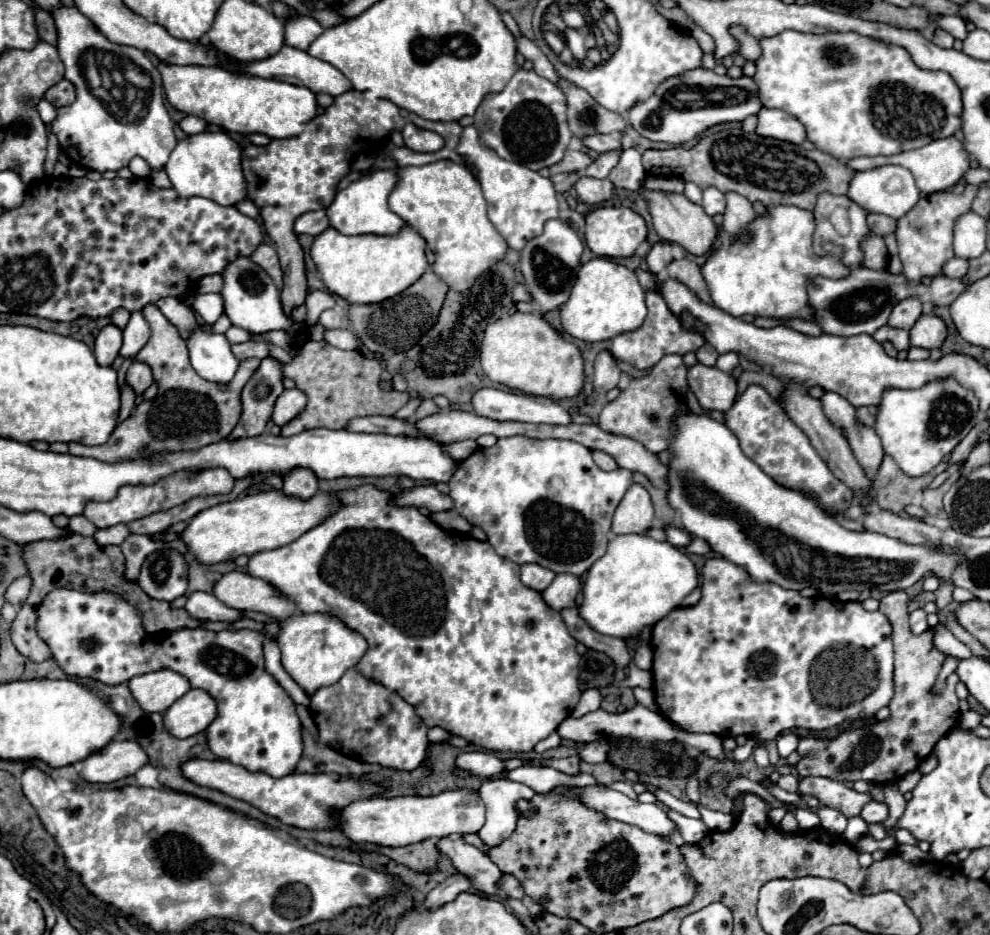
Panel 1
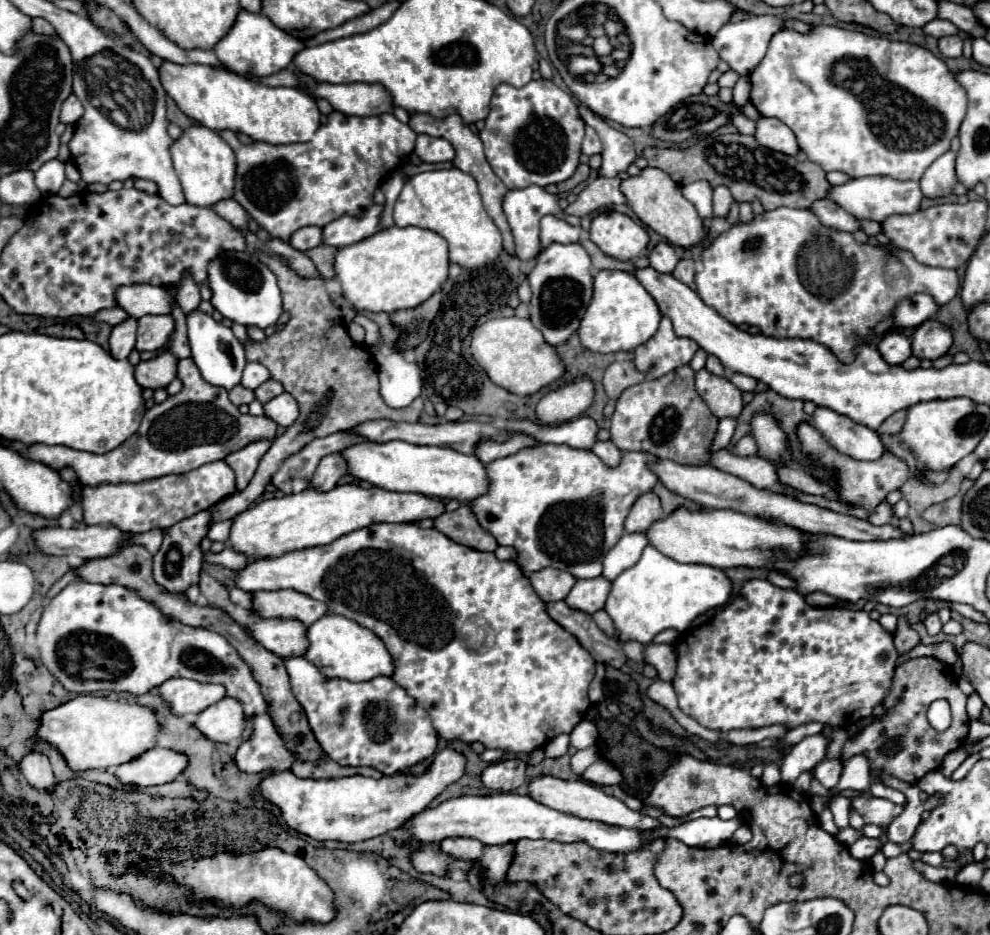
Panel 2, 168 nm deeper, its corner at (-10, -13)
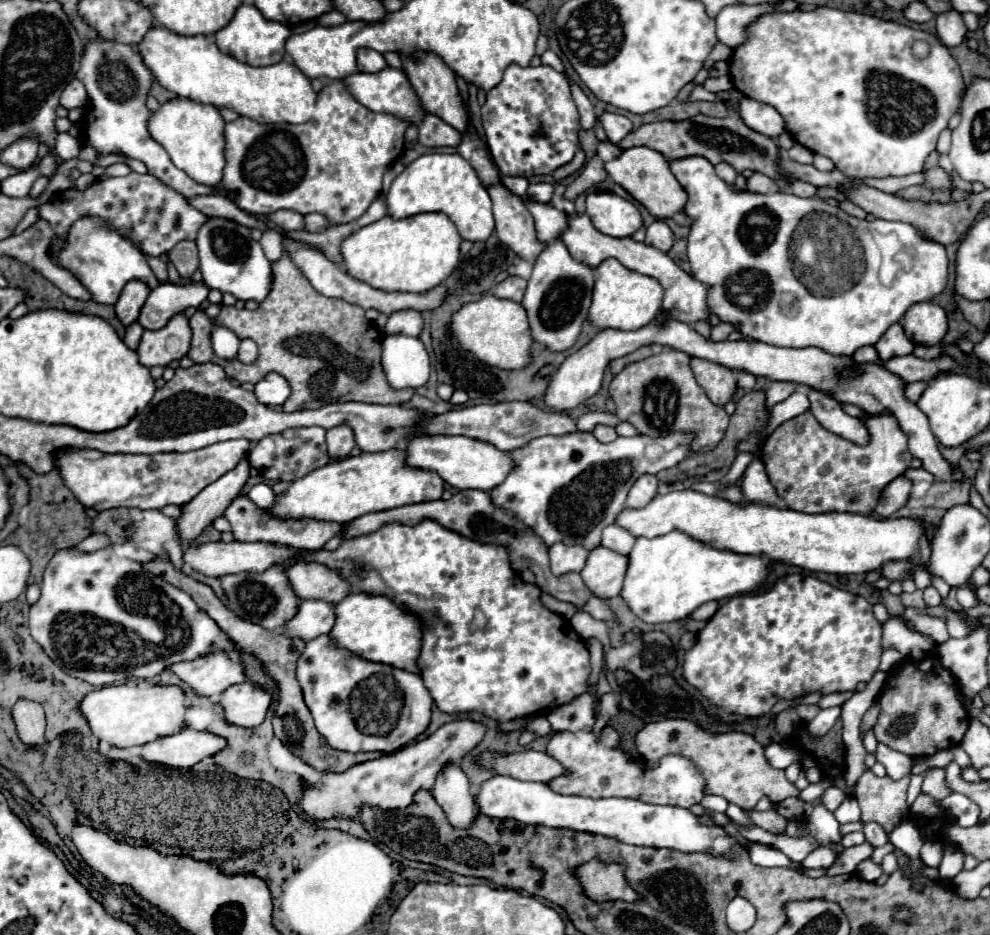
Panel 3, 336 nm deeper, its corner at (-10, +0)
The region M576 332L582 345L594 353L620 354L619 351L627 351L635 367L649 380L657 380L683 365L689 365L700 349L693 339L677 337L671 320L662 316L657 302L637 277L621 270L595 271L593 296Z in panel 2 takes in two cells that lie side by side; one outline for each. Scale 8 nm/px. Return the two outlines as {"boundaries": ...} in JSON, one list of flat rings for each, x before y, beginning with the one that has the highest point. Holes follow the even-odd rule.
{"boundaries":[[[599,270,594,273,594,291,590,305,587,307,585,316,581,319,579,330,576,332,582,345,594,353,620,354,619,351,627,351,627,354,631,354,635,348,653,337,661,319,662,313,660,313,657,302,649,295,649,292,645,290,634,274,621,270]],[[662,316,657,332,635,348,630,358,635,367,647,375,646,379,657,380,683,365,689,365,698,349,700,347,693,339,677,337,671,320]]]}

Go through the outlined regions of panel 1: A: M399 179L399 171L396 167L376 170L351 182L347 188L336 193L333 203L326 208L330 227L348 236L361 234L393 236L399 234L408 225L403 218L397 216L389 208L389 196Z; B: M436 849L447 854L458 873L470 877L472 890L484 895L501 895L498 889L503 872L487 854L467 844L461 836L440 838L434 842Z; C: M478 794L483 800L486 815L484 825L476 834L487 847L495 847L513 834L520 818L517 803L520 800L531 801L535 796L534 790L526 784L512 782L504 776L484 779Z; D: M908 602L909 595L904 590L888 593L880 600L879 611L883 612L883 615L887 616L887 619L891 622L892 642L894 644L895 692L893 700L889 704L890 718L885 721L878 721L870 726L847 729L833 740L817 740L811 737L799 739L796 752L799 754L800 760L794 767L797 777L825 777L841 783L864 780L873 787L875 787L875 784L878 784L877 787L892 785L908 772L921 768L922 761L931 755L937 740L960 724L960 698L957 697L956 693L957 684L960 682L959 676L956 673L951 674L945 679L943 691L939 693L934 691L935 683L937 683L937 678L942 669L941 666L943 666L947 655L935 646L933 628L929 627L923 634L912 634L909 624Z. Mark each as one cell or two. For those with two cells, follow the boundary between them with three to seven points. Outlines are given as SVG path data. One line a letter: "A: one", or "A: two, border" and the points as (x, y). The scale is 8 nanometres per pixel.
A: one
B: one
C: one
D: one

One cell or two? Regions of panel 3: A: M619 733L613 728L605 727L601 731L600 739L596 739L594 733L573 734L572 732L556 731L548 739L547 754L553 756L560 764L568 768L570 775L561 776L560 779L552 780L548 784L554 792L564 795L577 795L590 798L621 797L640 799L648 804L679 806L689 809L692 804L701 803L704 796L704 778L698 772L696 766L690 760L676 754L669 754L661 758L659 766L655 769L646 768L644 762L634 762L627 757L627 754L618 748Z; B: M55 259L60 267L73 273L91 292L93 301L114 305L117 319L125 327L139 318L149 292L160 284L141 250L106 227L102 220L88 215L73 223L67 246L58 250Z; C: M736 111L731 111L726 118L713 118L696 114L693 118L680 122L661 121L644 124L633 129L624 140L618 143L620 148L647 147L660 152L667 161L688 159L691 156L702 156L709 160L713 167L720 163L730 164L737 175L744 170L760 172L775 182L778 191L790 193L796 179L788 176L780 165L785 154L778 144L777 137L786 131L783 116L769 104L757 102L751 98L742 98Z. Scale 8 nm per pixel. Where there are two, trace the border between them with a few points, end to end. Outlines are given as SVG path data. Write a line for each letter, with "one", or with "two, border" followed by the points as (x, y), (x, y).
A: one
B: two, border (151, 289), (141, 281), (133, 279), (122, 288), (114, 305)
C: two, border (737, 111), (749, 127), (774, 139)

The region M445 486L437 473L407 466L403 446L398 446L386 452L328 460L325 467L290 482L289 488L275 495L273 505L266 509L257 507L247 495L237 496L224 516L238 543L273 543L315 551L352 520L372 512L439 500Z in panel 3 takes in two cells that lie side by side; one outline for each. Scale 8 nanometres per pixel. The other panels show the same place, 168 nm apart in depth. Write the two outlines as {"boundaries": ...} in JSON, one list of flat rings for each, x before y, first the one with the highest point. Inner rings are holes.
{"boundaries":[[[398,446,386,452,363,452,341,460,328,460,325,467,290,482,289,488,275,495,273,505,264,512,279,520,311,519,347,526,364,514,439,500,445,486,446,482,437,473,407,466,403,446]],[[247,495,237,496,224,513,229,521,230,532,238,543,273,543,293,548,315,551,325,546,328,540,339,533,343,525,338,523,321,523,318,520,279,520,268,516,264,509,259,508,247,498]]]}

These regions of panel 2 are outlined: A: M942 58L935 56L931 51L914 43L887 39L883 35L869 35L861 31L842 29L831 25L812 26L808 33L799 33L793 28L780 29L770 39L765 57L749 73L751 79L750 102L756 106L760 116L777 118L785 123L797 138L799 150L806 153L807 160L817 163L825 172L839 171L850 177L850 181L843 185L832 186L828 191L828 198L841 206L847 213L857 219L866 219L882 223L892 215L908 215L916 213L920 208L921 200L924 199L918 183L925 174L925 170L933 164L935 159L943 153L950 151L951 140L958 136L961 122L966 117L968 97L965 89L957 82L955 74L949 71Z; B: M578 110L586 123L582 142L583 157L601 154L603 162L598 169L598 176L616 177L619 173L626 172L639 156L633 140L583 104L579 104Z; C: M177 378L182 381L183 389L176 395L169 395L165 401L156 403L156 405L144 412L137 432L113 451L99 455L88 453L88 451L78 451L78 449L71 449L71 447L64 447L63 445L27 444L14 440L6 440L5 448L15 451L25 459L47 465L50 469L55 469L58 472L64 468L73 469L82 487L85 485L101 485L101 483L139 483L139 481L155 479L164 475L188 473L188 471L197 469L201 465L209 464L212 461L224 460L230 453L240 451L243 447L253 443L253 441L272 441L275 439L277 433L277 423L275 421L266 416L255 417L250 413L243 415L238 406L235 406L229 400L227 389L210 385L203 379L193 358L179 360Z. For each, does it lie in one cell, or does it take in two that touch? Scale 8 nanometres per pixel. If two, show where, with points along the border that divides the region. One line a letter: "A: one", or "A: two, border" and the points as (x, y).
A: two, border (850, 179), (858, 176), (877, 175), (891, 176), (898, 180), (912, 179), (917, 182)
B: two, border (586, 125), (588, 124), (596, 132), (602, 147), (601, 153)
C: one

